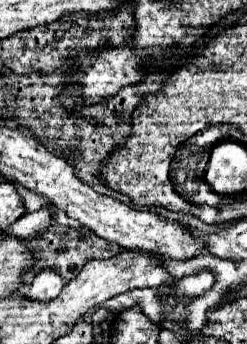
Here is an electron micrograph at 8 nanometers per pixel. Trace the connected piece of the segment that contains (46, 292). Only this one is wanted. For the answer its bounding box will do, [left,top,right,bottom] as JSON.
[26,267,64,301]

